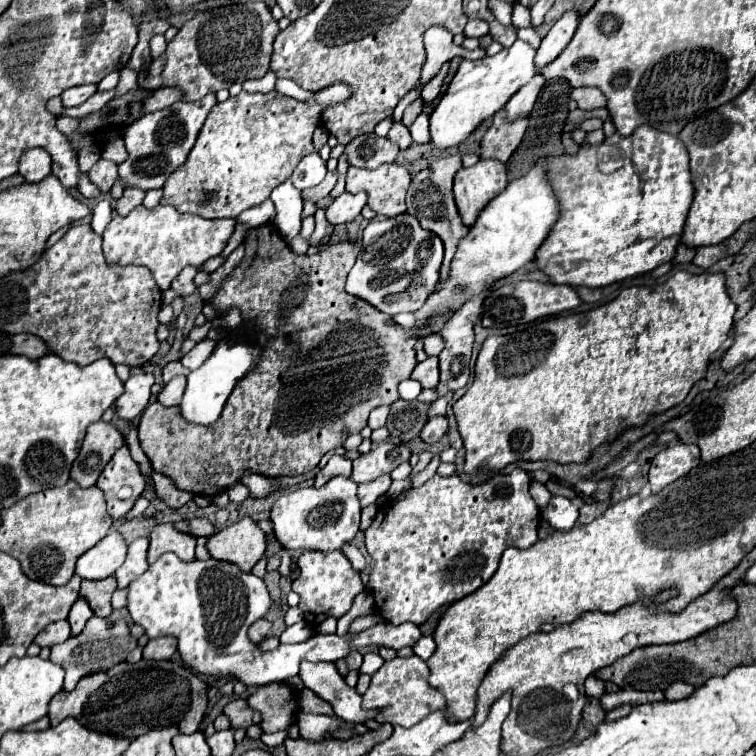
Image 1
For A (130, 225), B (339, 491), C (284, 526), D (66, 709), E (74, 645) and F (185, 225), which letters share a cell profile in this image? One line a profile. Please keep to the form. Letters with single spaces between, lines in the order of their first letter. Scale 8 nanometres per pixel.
A F
B C
D
E

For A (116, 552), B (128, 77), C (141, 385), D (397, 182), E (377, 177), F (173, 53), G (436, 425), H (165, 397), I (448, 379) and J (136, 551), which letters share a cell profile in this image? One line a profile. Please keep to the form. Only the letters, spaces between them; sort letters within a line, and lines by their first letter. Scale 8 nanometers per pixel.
A
B
C
D E
F
G
H
I
J

